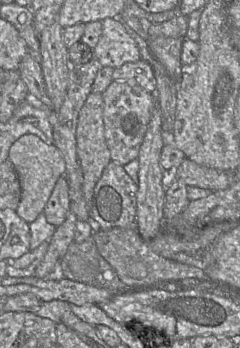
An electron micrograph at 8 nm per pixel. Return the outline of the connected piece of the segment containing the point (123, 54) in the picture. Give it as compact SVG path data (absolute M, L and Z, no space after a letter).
M105 18L97 45L92 49L93 58L102 67L118 68L128 62L141 59L134 39L126 32L120 18Z

